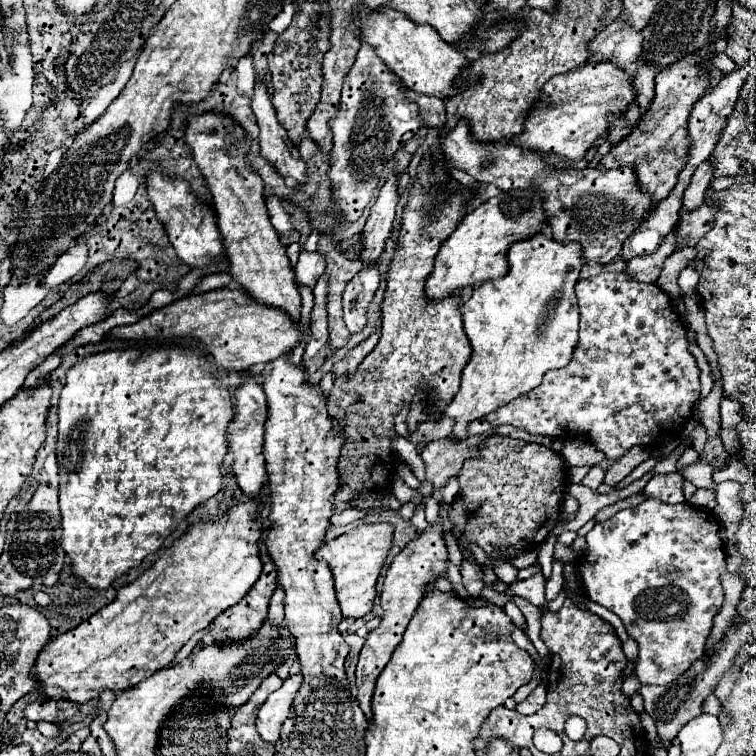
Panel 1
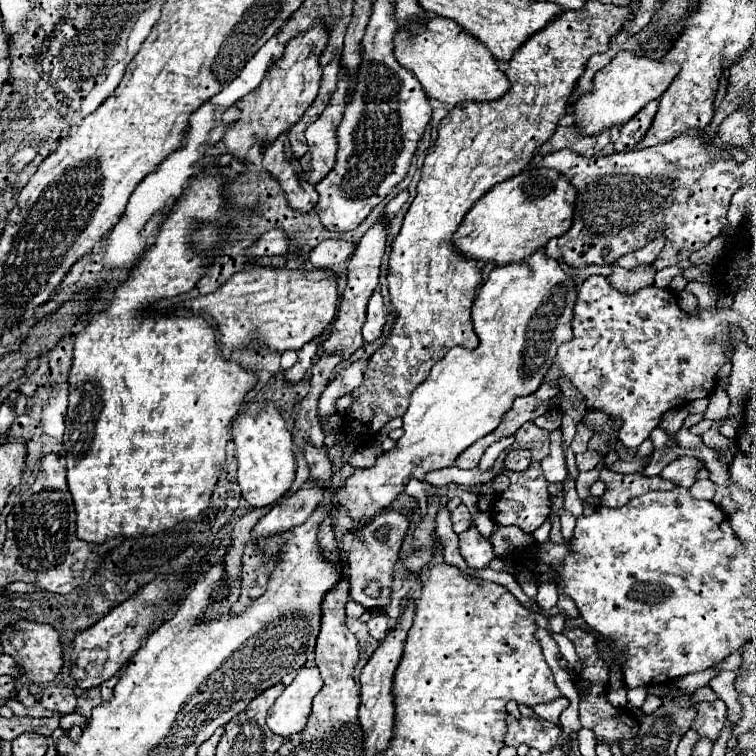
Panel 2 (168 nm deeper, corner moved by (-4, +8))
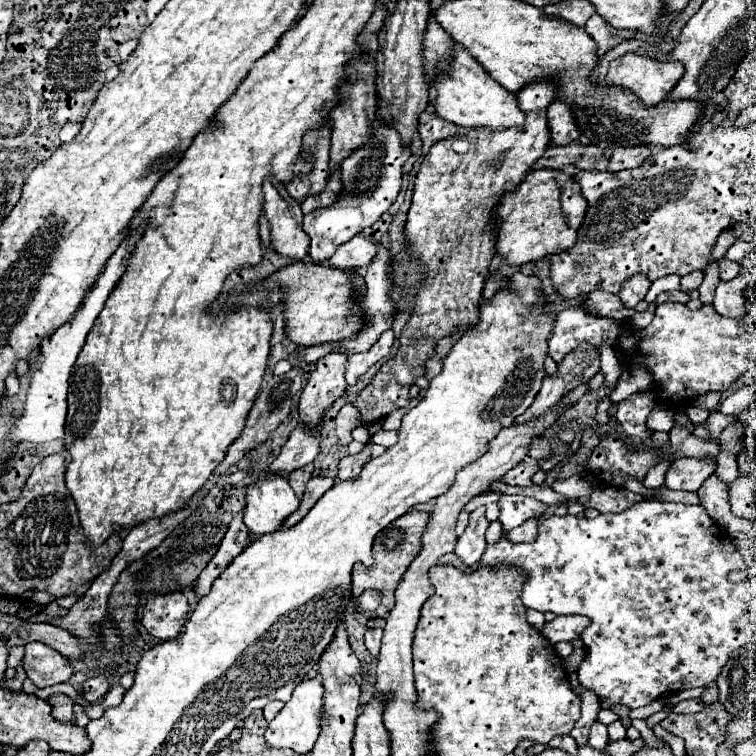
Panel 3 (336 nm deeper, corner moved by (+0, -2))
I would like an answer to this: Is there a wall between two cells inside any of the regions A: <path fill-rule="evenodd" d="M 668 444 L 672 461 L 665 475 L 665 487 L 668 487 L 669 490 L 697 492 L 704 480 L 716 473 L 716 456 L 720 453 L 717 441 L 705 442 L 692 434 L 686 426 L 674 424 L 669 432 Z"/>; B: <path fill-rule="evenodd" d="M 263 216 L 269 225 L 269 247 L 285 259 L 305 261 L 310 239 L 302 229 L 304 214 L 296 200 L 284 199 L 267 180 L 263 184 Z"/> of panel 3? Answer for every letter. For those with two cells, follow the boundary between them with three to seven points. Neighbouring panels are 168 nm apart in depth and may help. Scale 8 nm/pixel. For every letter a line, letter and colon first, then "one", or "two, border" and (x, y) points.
A: two, border (715, 457), (686, 456), (672, 460)
B: one

